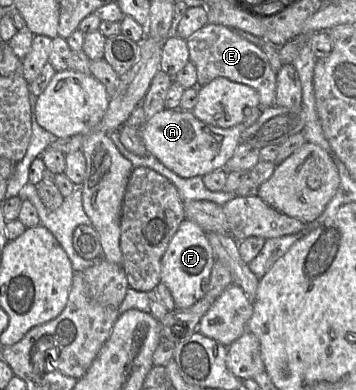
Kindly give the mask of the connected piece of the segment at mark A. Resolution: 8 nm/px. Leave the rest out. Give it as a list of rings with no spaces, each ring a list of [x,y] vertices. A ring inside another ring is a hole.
[[[165,108],[145,122],[141,127],[141,136],[149,154],[175,174],[190,178],[224,169],[246,128],[243,123],[229,128],[215,127],[200,121],[190,110]]]

